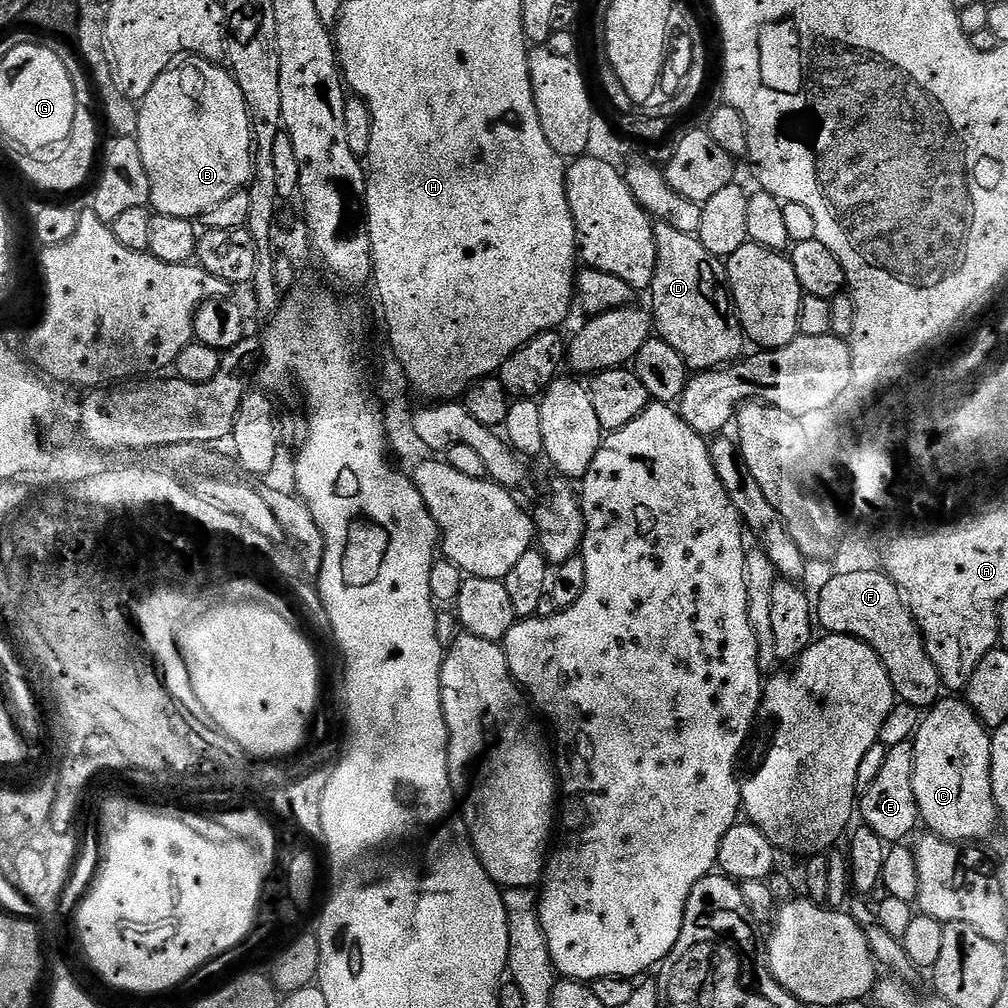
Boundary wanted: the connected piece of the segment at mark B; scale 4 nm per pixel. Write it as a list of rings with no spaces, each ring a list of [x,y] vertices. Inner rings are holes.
[[[188,58],[162,73],[138,104],[135,135],[142,150],[142,166],[150,178],[151,207],[161,216],[195,221],[224,204],[252,179],[252,135],[246,98],[227,67],[211,60]]]

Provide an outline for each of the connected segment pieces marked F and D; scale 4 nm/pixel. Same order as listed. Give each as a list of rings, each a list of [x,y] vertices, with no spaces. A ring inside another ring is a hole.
[[[879,570],[872,573],[836,574],[822,588],[821,597],[814,604],[814,620],[834,636],[853,636],[868,644],[886,666],[897,697],[919,710],[927,710],[941,699],[940,675],[930,662],[924,636],[914,622],[908,605],[889,576]]]
[[[657,223],[655,229],[656,269],[650,289],[655,335],[672,346],[687,367],[697,373],[741,359],[746,337],[728,287],[725,261],[710,254],[699,235],[662,223]]]

